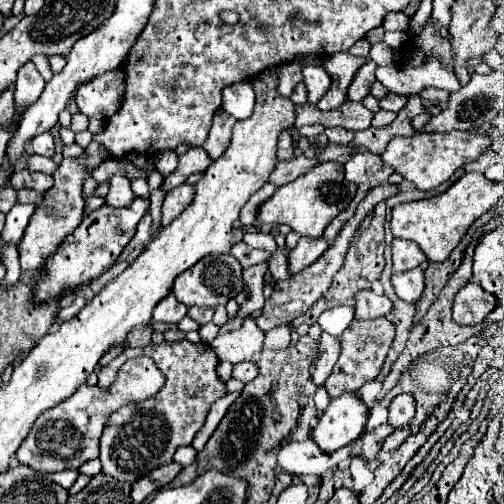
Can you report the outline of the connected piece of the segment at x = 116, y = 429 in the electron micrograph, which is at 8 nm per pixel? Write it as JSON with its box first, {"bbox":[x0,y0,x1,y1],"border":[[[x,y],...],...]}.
{"bbox":[98,340,226,482],"border":[[[188,340],[176,344],[162,342],[158,346],[150,344],[140,350],[126,348],[110,364],[100,368],[98,384],[106,388],[110,382],[116,380],[118,368],[128,358],[136,358],[138,354],[150,356],[156,362],[158,370],[166,376],[166,384],[150,400],[122,406],[110,416],[108,424],[104,426],[100,438],[100,460],[104,466],[102,472],[122,482],[134,482],[140,476],[152,472],[154,468],[170,464],[178,446],[192,444],[196,432],[204,426],[212,402],[226,394],[226,384],[216,374],[218,358],[212,348],[208,344],[192,344]]]}

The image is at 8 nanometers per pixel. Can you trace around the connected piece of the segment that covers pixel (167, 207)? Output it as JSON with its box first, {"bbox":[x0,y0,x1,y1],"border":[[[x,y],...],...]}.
{"bbox":[162,184,194,226],"border":[[[182,184],[176,186],[172,192],[166,194],[162,204],[162,226],[168,226],[174,218],[180,216],[180,212],[194,200],[194,186]]]}

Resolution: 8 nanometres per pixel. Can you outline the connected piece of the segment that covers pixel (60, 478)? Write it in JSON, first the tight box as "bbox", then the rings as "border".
{"bbox":[48,470,78,488],"border":[[[76,470],[50,472],[50,474],[48,474],[48,478],[50,478],[50,480],[54,480],[54,482],[58,482],[58,484],[60,484],[60,486],[64,486],[64,488],[70,488],[70,486],[74,484],[74,480],[78,478],[78,472],[76,472]]]}

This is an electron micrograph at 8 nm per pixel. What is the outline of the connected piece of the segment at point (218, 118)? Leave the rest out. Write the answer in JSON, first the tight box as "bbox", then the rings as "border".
{"bbox":[204,110,236,160],"border":[[[224,110],[216,112],[212,128],[210,128],[210,134],[208,134],[206,142],[204,142],[204,150],[208,152],[208,156],[212,160],[220,158],[224,154],[224,150],[228,148],[234,124],[236,124],[234,116],[228,116],[228,112],[224,112]]]}

